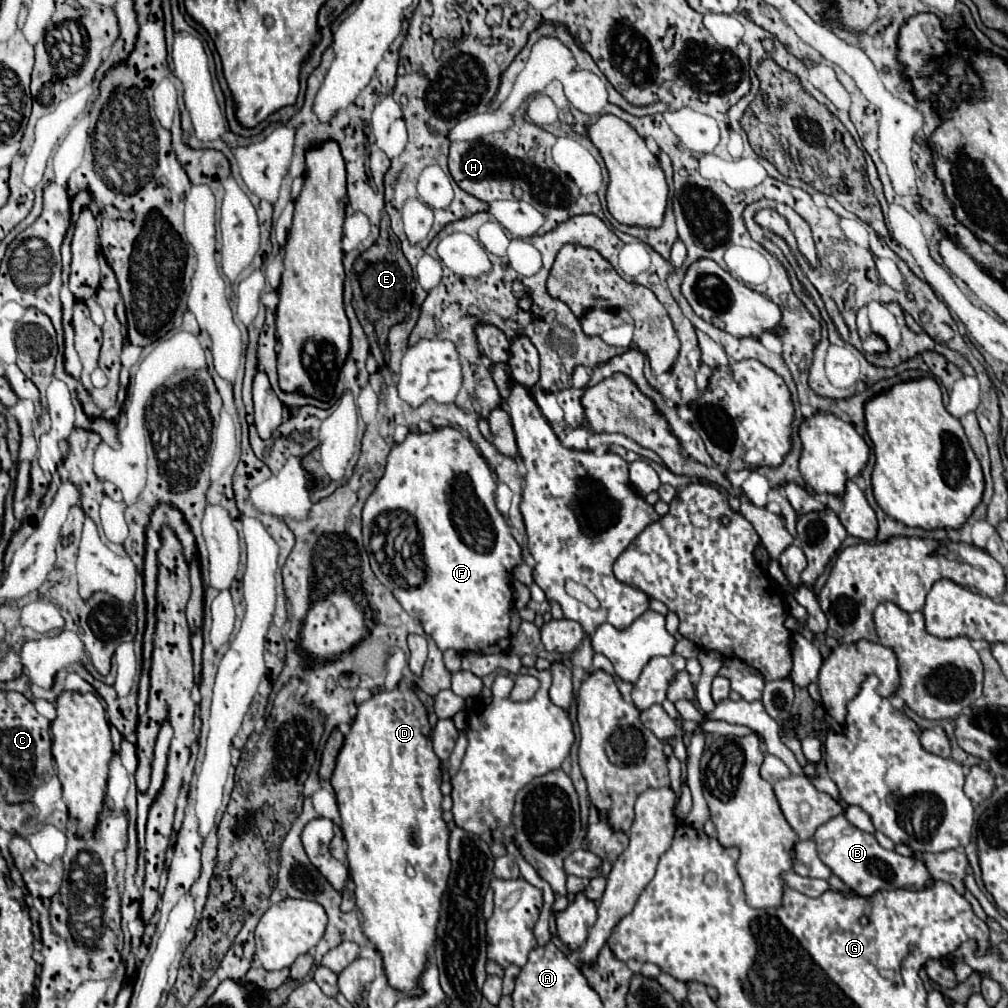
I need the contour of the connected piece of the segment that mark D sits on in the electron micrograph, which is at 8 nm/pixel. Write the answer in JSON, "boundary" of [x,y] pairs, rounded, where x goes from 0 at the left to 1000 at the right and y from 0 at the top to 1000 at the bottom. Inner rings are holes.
{"boundary":[[[380,684],[354,701],[354,709],[334,749],[328,779],[336,797],[346,868],[354,880],[352,890],[360,908],[360,924],[380,945],[386,977],[402,987],[414,987],[414,969],[422,961],[424,945],[432,936],[438,888],[447,866],[447,854],[445,822],[439,813],[439,789],[436,785],[438,755],[430,747],[424,703],[408,684]],[[404,858],[408,858],[410,868],[404,868]]]}

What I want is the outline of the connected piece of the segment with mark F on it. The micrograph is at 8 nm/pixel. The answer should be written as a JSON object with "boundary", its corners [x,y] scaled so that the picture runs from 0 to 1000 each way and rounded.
{"boundary":[[[443,422],[438,426],[430,426],[428,430],[406,430],[400,439],[394,439],[384,453],[382,469],[380,469],[378,477],[374,479],[374,485],[368,489],[368,493],[364,495],[364,499],[360,503],[360,539],[362,539],[362,547],[368,555],[370,568],[392,590],[392,594],[398,598],[398,602],[406,610],[410,610],[418,616],[422,628],[426,632],[430,632],[430,636],[434,638],[434,642],[438,646],[451,644],[455,648],[471,646],[471,648],[479,648],[479,650],[505,646],[505,604],[509,600],[507,570],[509,570],[511,561],[517,559],[517,543],[511,537],[511,533],[507,531],[507,525],[501,519],[499,511],[491,503],[491,495],[489,495],[491,483],[493,481],[489,477],[487,465],[481,459],[481,455],[477,453],[477,449],[473,449],[473,443],[459,430],[455,430],[453,426]]]}

